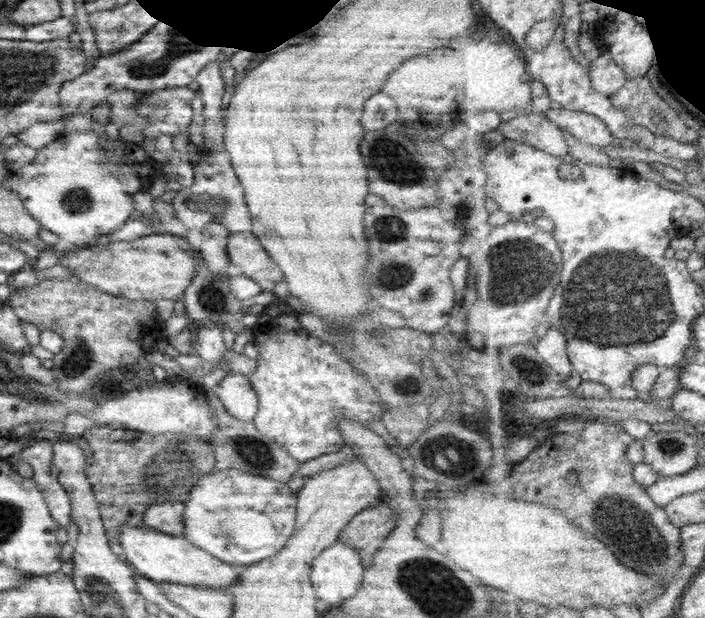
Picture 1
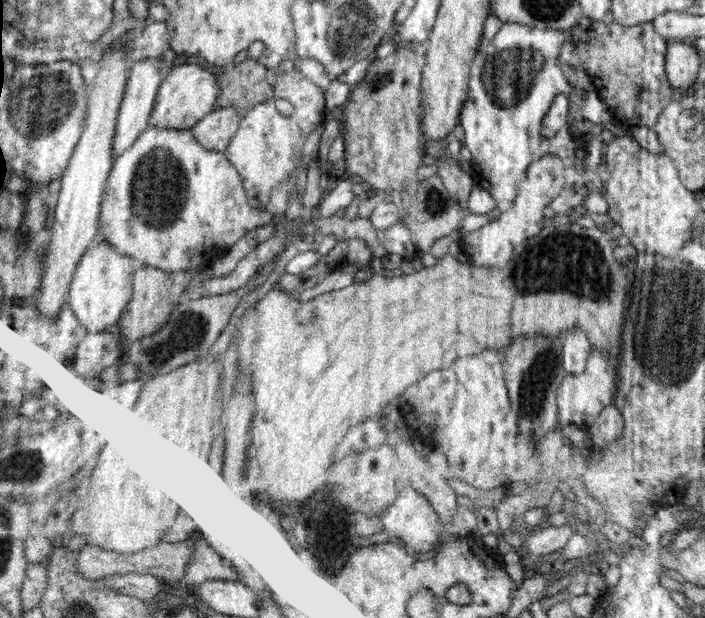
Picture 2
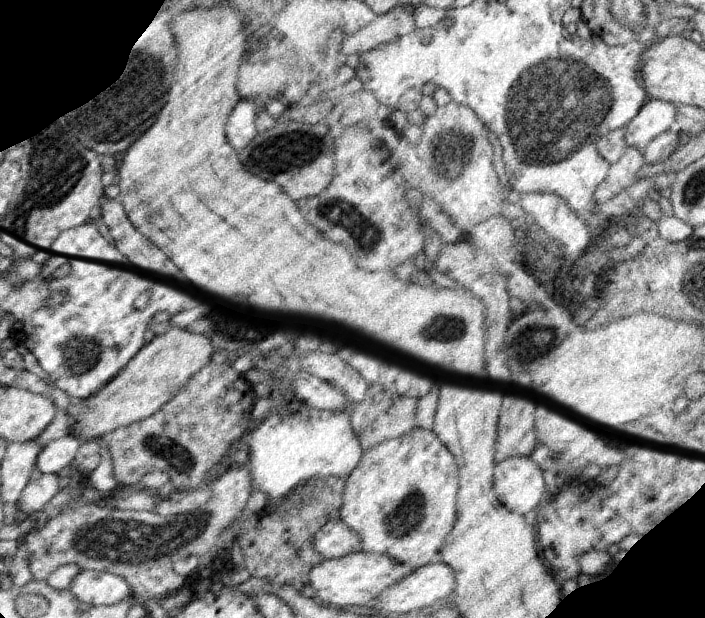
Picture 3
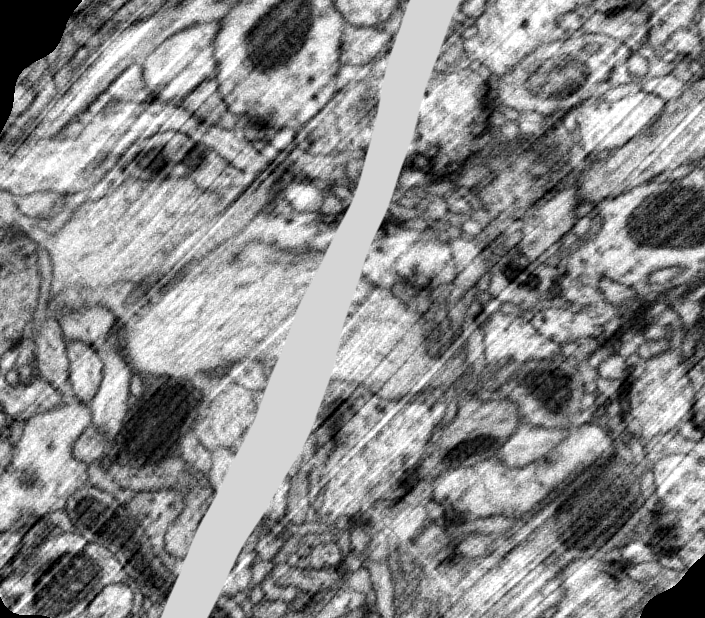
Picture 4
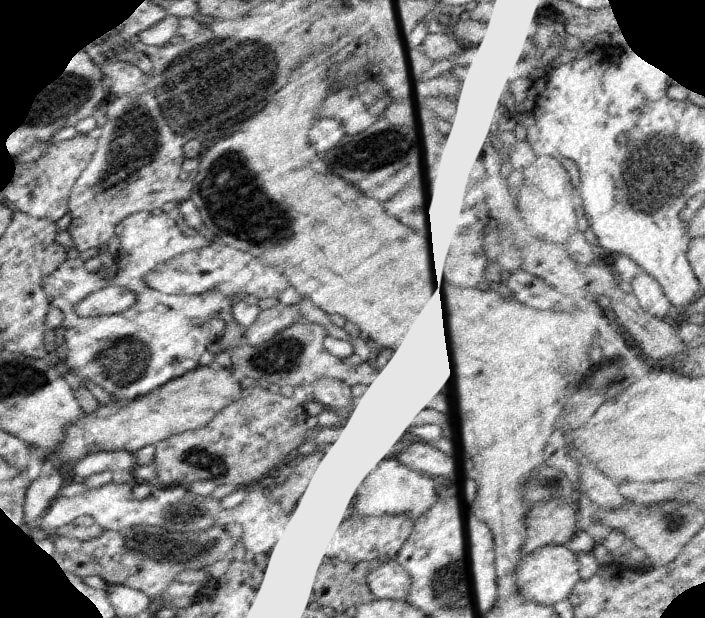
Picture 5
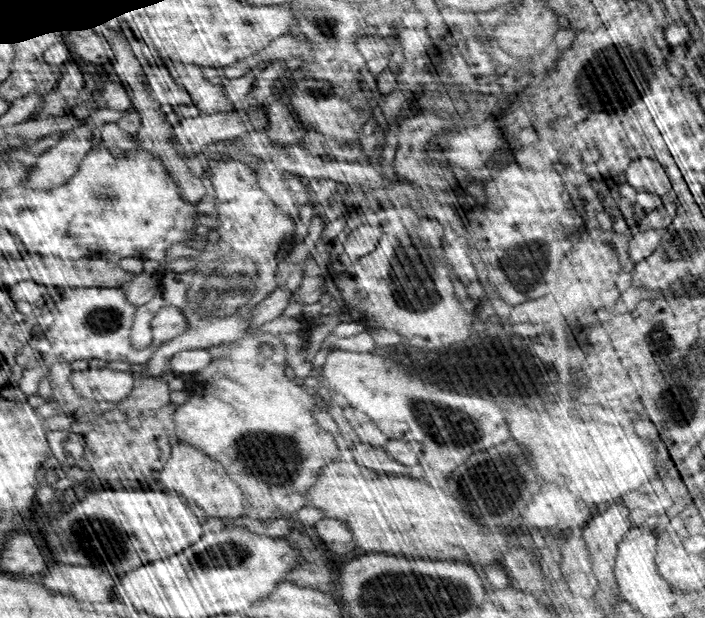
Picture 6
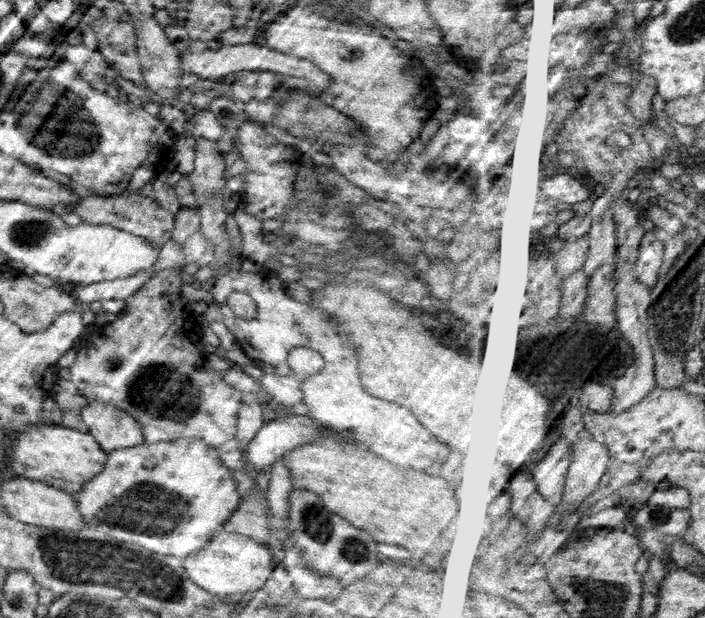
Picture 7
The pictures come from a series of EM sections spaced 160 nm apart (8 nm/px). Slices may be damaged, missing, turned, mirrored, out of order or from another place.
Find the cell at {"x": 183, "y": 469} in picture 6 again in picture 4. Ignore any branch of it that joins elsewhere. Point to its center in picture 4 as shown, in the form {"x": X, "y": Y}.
{"x": 359, "y": 45}

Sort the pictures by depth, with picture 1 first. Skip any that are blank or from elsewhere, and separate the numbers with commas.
1, 3, 5, 2, 4, 7, 6

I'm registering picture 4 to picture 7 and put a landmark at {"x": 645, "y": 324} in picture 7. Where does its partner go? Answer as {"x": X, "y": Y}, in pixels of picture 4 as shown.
{"x": 136, "y": 512}

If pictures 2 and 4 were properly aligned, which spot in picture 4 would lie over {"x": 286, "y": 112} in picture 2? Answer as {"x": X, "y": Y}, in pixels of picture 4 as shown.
{"x": 450, "y": 94}

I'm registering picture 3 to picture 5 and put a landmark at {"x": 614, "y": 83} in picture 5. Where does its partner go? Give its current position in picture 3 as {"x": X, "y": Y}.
{"x": 511, "y": 27}

